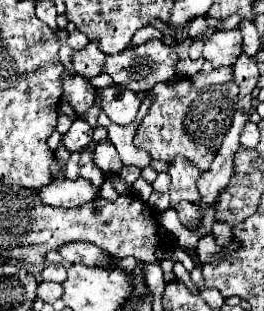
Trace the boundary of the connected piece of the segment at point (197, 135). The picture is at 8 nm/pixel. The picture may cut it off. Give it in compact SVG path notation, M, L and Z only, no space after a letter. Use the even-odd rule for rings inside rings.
M204 62L202 70L196 72L194 76L176 80L174 86L156 84L152 88L152 106L148 114L144 116L138 134L134 136L134 146L146 150L154 160L164 160L172 162L174 156L186 156L194 166L198 166L202 172L210 168L224 134L228 132L232 124L232 112L238 96L238 86L232 84L220 84L220 82L230 82L232 80L232 68L222 66L222 68L212 68L210 62ZM218 84L218 86L212 86ZM202 88L202 90L196 90Z

